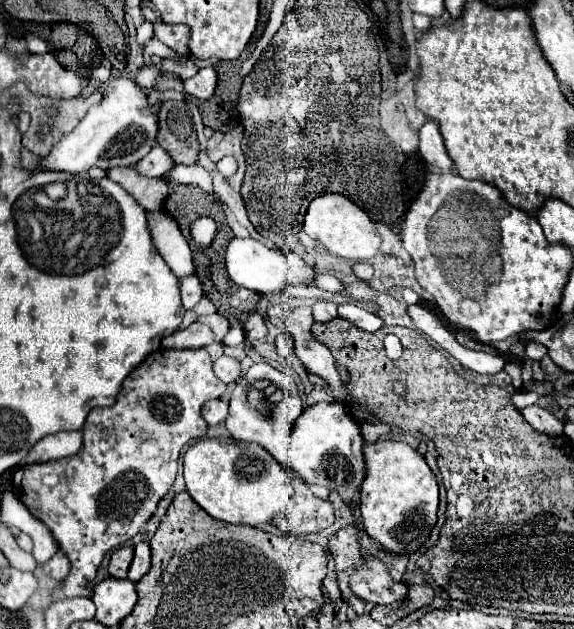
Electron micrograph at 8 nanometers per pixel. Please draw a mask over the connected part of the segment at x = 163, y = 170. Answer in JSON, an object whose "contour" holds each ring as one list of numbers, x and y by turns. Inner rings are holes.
{"contour":[[159,144,153,146,151,152,143,160,139,160,135,164,137,172,141,172,143,176,155,176,155,178,165,176,171,168,173,168,173,160,171,160,171,156]]}

